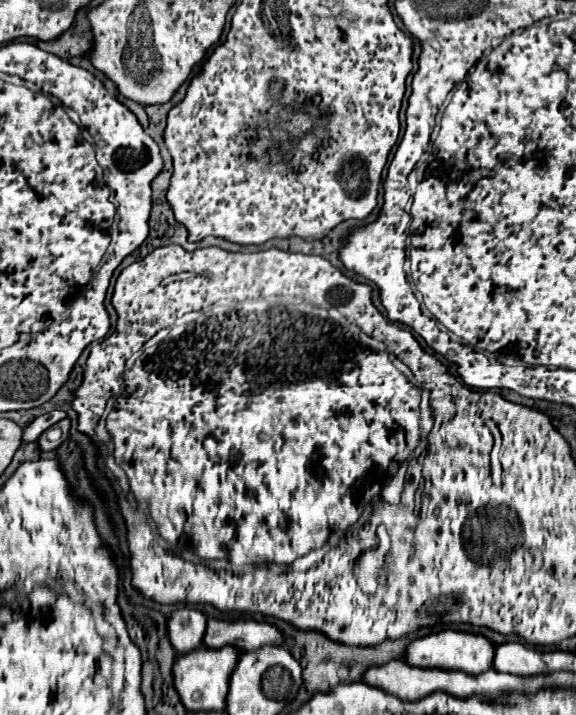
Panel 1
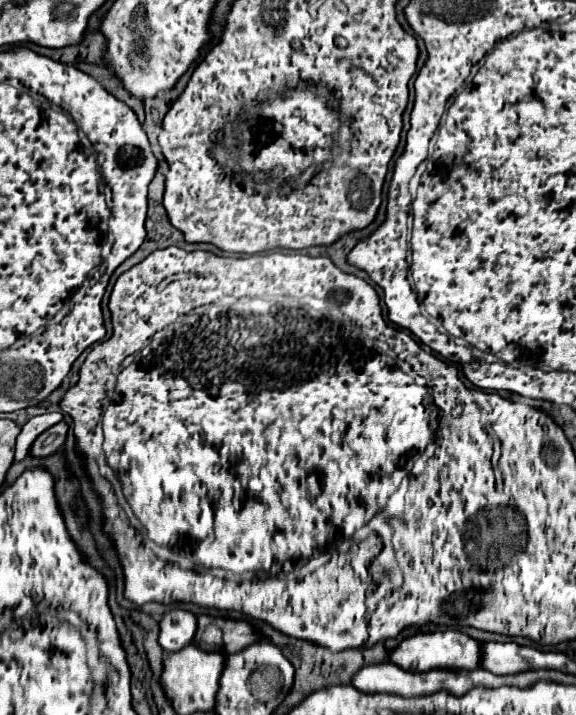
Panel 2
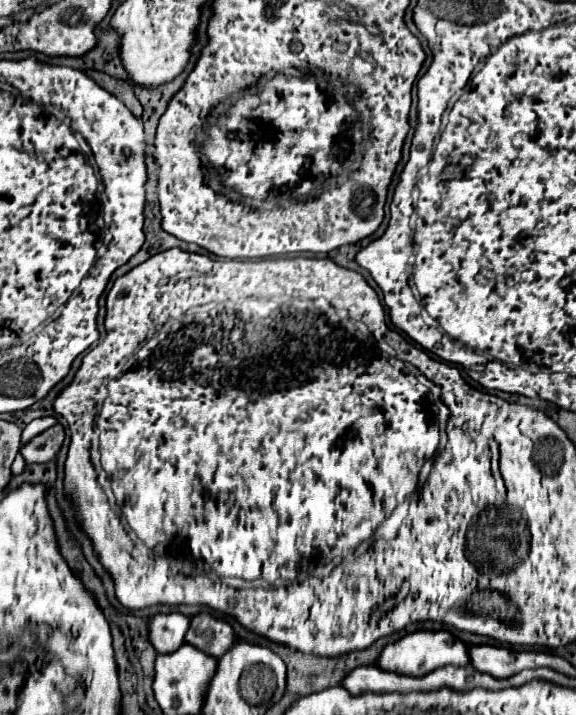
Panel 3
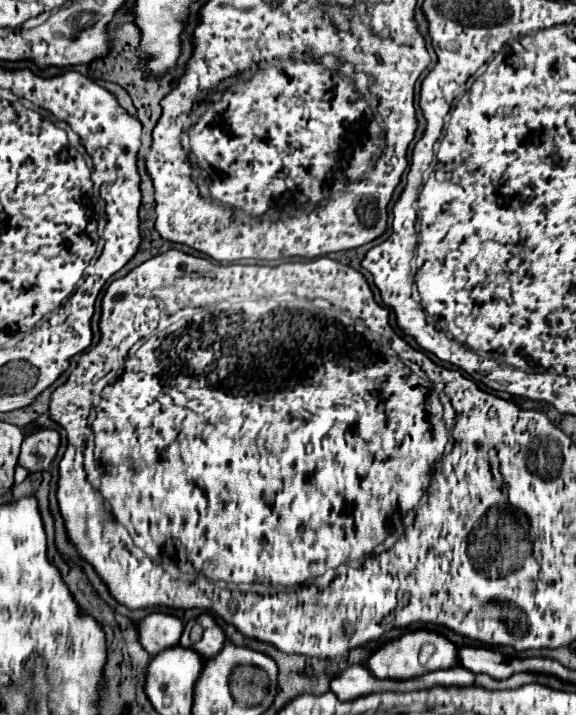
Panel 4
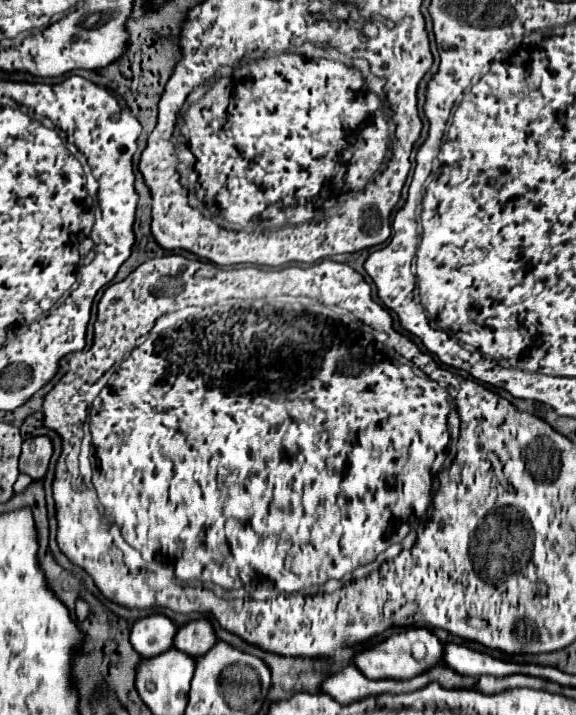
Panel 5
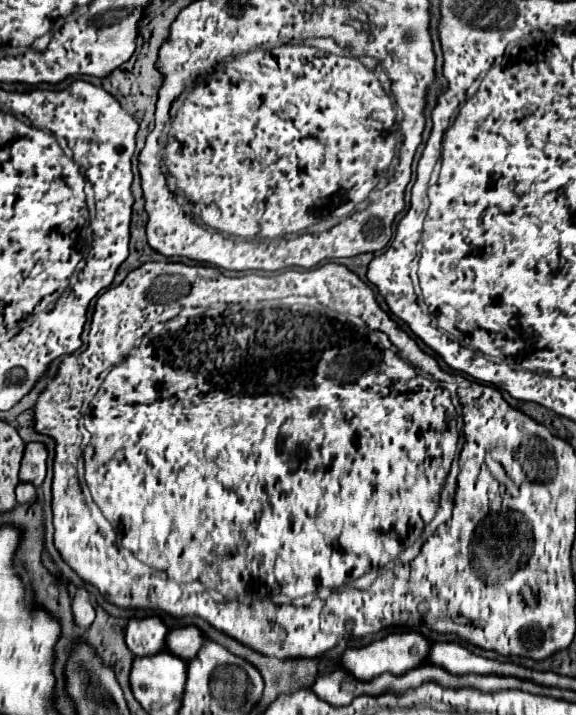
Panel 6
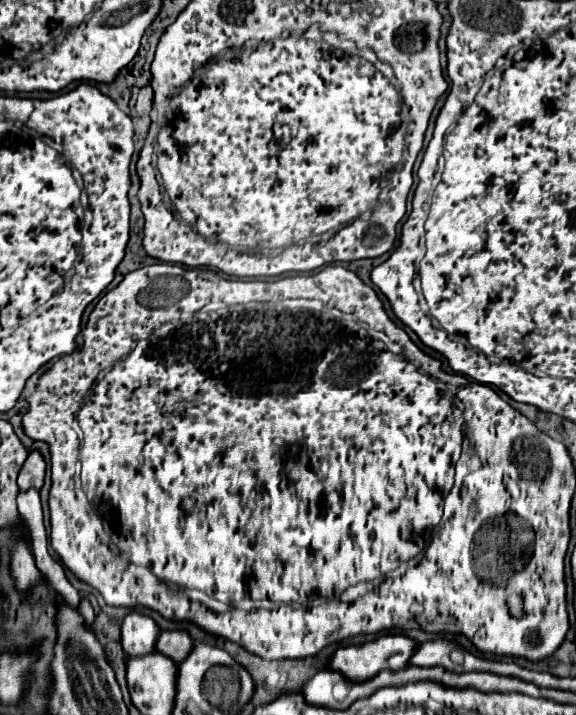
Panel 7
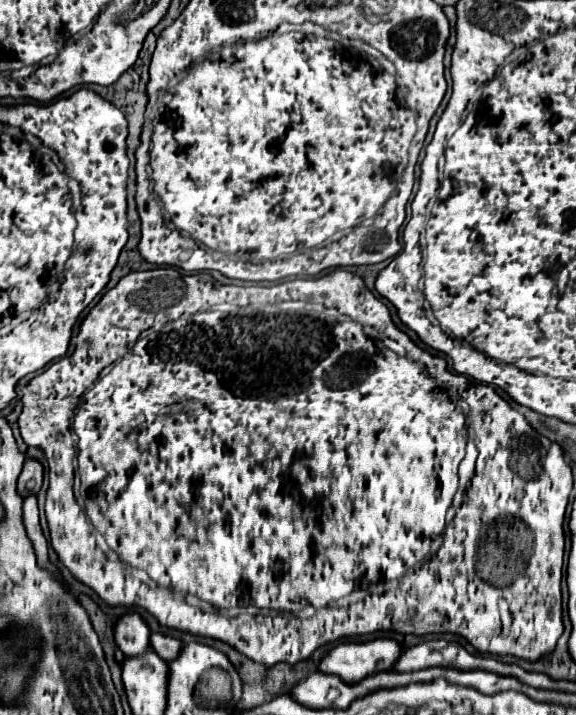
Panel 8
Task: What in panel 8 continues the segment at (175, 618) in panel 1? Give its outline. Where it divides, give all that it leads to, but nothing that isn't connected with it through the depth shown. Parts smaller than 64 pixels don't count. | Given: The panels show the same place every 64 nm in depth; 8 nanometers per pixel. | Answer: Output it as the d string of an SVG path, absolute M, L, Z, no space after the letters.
M128 612L114 624L114 642L126 656L140 656L150 648L150 630L136 612Z

